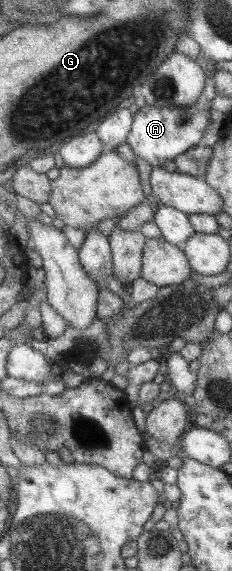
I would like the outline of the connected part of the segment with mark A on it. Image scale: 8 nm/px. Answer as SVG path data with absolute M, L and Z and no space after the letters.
M200 94L192 105L184 107L142 106L133 115L125 142L134 151L136 157L144 159L151 167L163 167L166 161L173 161L176 156L193 148L204 136L204 131L210 124L210 105L211 101Z

